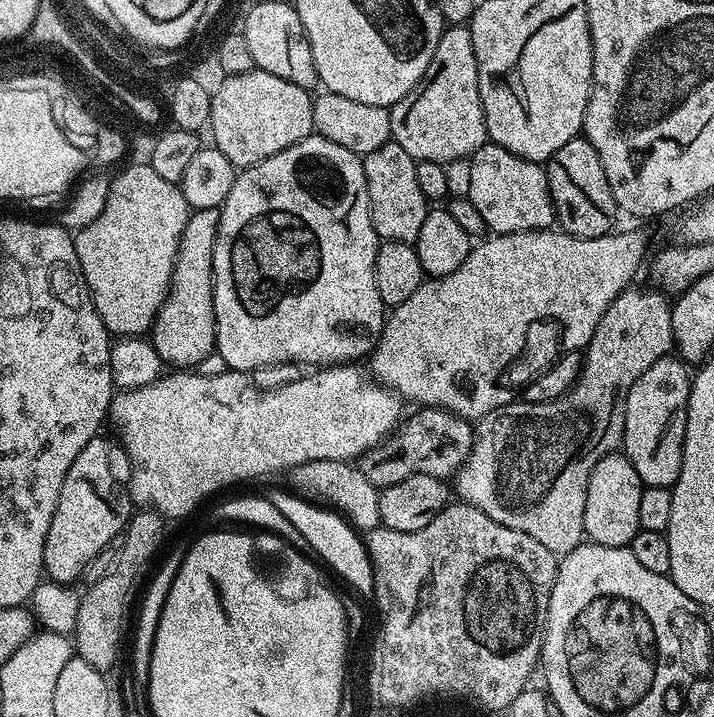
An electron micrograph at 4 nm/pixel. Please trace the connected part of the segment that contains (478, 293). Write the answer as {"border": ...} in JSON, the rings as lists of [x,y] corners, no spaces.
{"border":[[[541,230],[505,232],[481,239],[458,270],[425,279],[418,290],[406,298],[406,302],[387,313],[380,341],[370,353],[372,379],[405,401],[413,400],[416,406],[443,408],[445,412],[453,412],[469,422],[479,420],[504,404],[513,403],[514,397],[499,392],[492,380],[496,380],[496,372],[504,368],[504,360],[520,348],[520,336],[524,336],[524,332],[492,332],[496,314],[500,316],[504,308],[508,308],[508,300],[524,300],[526,296],[558,298],[554,300],[558,302],[554,308],[564,314],[564,322],[580,322],[580,332],[568,332],[568,344],[576,344],[581,350],[587,348],[598,322],[602,322],[602,314],[606,314],[610,302],[614,302],[614,298],[635,281],[632,279],[644,255],[645,260],[649,255],[648,240],[642,233],[620,231],[613,230],[598,238],[578,238],[559,230]]]}

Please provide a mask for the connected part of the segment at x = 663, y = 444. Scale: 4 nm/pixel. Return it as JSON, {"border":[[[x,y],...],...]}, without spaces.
{"border":[[[675,355],[663,356],[642,378],[630,386],[624,415],[623,455],[638,470],[638,478],[650,488],[671,488],[682,470],[688,399],[692,389],[689,365]]]}

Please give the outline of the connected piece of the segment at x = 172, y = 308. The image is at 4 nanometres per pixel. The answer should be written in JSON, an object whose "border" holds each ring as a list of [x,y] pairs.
{"border":[[[197,208],[189,215],[178,246],[172,285],[168,287],[168,296],[152,323],[150,341],[154,350],[165,365],[176,370],[190,370],[199,366],[216,347],[212,263],[219,225],[220,208]]]}

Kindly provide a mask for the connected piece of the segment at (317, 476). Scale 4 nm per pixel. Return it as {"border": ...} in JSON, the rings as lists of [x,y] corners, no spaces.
{"border":[[[319,460],[318,462],[302,462],[290,470],[292,476],[291,491],[311,504],[318,504],[339,512],[344,519],[361,534],[381,527],[378,502],[379,491],[362,474],[362,470],[355,463],[347,460]]]}

